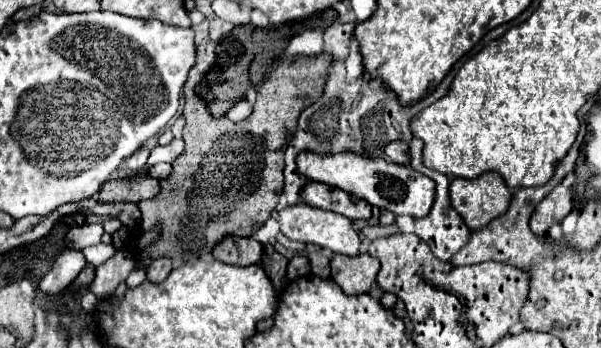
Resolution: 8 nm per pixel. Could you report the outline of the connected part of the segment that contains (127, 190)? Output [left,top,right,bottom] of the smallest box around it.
[99,174,159,202]

